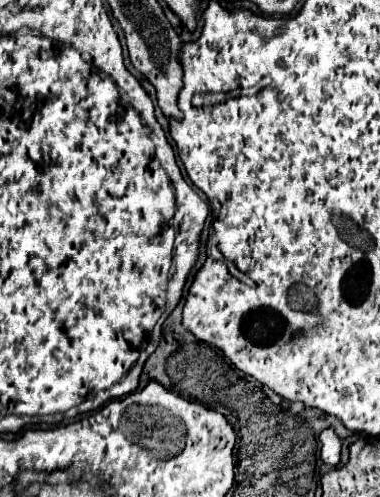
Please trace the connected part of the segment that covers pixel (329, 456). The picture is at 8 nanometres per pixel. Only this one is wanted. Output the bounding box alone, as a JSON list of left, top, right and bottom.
[321,429,343,467]

